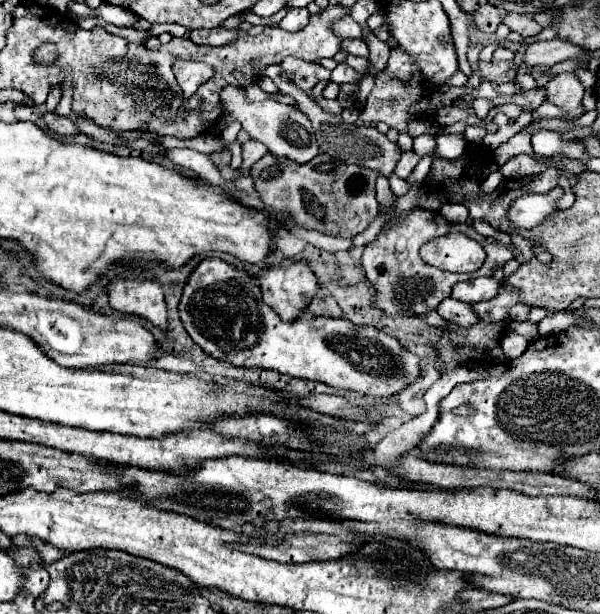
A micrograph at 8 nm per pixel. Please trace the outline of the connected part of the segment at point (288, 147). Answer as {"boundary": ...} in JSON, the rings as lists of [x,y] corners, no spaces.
{"boundary":[[[224,86],[220,90],[220,106],[222,106],[222,116],[214,122],[216,130],[224,130],[228,120],[238,120],[242,128],[258,142],[262,142],[274,156],[286,156],[294,162],[308,162],[312,160],[320,148],[312,132],[310,120],[294,106],[280,104],[276,100],[262,100],[262,102],[250,102],[248,92],[240,86]]]}

